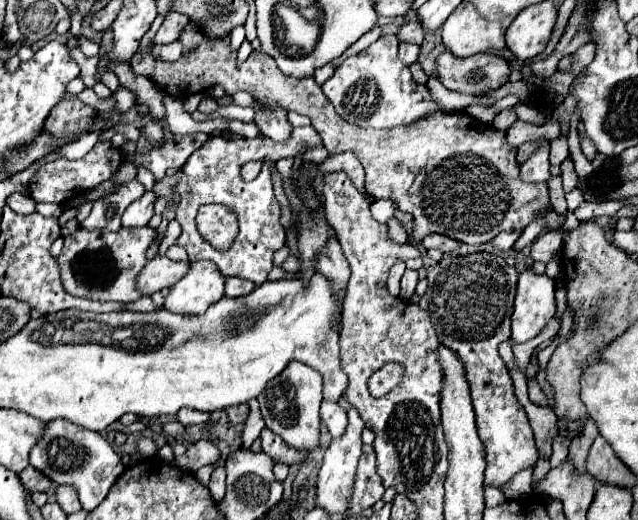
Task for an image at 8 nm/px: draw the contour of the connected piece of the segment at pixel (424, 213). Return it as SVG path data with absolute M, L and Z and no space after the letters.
M190 20L178 40L184 46L180 60L162 62L152 56L152 46L148 46L146 52L138 50L132 56L132 72L152 80L172 98L186 100L210 86L222 86L226 94L244 90L260 98L262 104L284 106L286 110L308 116L330 154L342 150L356 154L366 172L368 194L394 200L400 210L414 216L414 242L436 232L462 244L484 244L504 230L524 230L538 212L548 206L548 186L530 184L520 178L516 148L506 142L506 132L478 122L464 112L430 114L424 122L392 130L360 128L336 114L314 78L298 80L286 76L270 56L260 52L252 52L244 62L238 62L236 52L230 48L230 36L208 38L202 28Z

